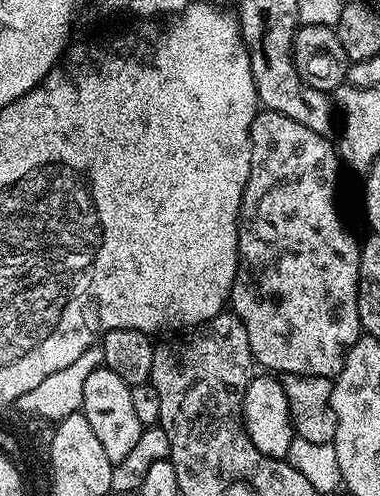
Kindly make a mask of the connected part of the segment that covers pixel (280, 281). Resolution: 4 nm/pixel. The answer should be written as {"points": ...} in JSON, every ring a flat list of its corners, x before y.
{"points":[[263,108,257,109,254,120,250,124,250,136,252,137,252,163,248,173,248,183,244,186,244,196,240,199,240,243,236,249,236,279,232,281,230,295,231,313,242,320,246,328,246,336,250,336,250,348,252,357,260,362,265,371,286,374,305,374,305,376,322,376,335,379,340,373,344,357,348,355,348,349,362,337,360,313,358,312,358,288,360,287,360,248,361,239,355,238,348,231,340,210,336,207,336,181,340,178,342,163,338,157,335,145,328,143,325,135,306,128,306,124,298,124,298,120,290,120,290,116,282,116,282,112,274,112]]}

